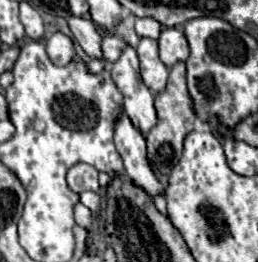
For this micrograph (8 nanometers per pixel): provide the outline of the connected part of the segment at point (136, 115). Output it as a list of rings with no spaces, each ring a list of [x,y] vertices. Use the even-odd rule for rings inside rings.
[[[132,46],[124,48],[122,56],[112,64],[110,74],[116,88],[124,96],[124,110],[128,112],[130,120],[142,130],[142,134],[146,134],[156,124],[154,94],[140,80],[140,60]]]

